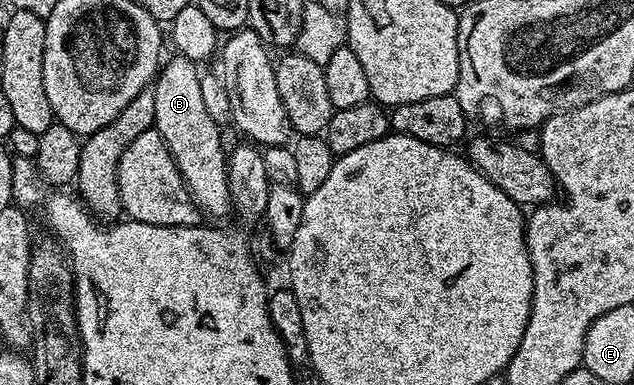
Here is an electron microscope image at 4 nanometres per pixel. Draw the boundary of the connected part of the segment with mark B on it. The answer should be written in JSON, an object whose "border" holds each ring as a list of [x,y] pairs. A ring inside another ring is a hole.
{"border":[[[182,54],[173,56],[169,63],[167,60],[159,68],[154,80],[154,130],[164,139],[197,207],[205,216],[213,215],[216,218],[213,220],[220,221],[232,207],[232,194],[228,191],[226,146],[220,140],[220,127],[215,117],[208,112],[204,87],[196,72],[197,64]]]}

